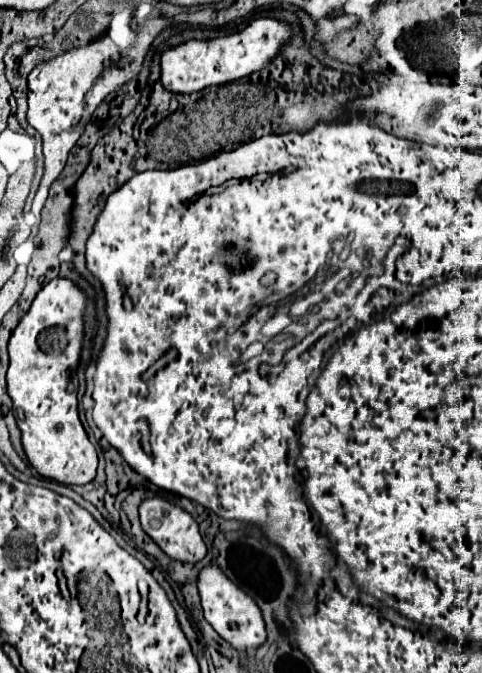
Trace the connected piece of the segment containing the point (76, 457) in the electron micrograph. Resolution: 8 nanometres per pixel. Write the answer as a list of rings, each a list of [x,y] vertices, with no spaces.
[[[53,278],[31,304],[31,310],[21,318],[9,340],[9,370],[7,370],[7,388],[13,398],[13,414],[21,430],[21,444],[29,464],[45,478],[57,480],[61,484],[89,484],[95,478],[97,470],[97,450],[89,442],[87,432],[79,420],[77,410],[77,392],[69,390],[71,376],[77,370],[83,340],[85,340],[85,292],[69,278]]]

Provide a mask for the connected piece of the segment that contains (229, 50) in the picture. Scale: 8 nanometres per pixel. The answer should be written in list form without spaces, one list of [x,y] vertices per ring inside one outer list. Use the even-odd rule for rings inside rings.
[[[257,18],[239,34],[213,38],[207,42],[189,40],[167,50],[161,56],[161,82],[171,92],[191,94],[207,86],[219,86],[225,82],[239,80],[243,76],[249,76],[251,72],[257,72],[259,68],[265,68],[275,58],[275,52],[279,52],[289,34],[291,26],[287,22],[279,22],[273,18]]]

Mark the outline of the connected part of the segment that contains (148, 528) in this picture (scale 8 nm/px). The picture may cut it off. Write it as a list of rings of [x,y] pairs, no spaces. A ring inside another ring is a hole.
[[[147,498],[143,500],[143,504],[139,506],[139,518],[141,518],[141,526],[143,532],[173,560],[177,562],[189,562],[195,564],[199,560],[205,558],[207,548],[205,542],[199,534],[199,526],[197,522],[191,518],[191,514],[187,514],[185,510],[181,510],[179,506],[163,500],[163,498]]]

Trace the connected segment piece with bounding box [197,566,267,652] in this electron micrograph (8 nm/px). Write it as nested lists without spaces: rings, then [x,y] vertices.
[[[215,566],[203,568],[199,574],[197,586],[199,586],[199,594],[201,594],[201,608],[203,608],[205,620],[235,650],[253,652],[265,642],[267,632],[265,632],[265,622],[263,622],[261,610],[241,588],[237,588],[223,572],[219,572],[219,568],[215,568]]]

